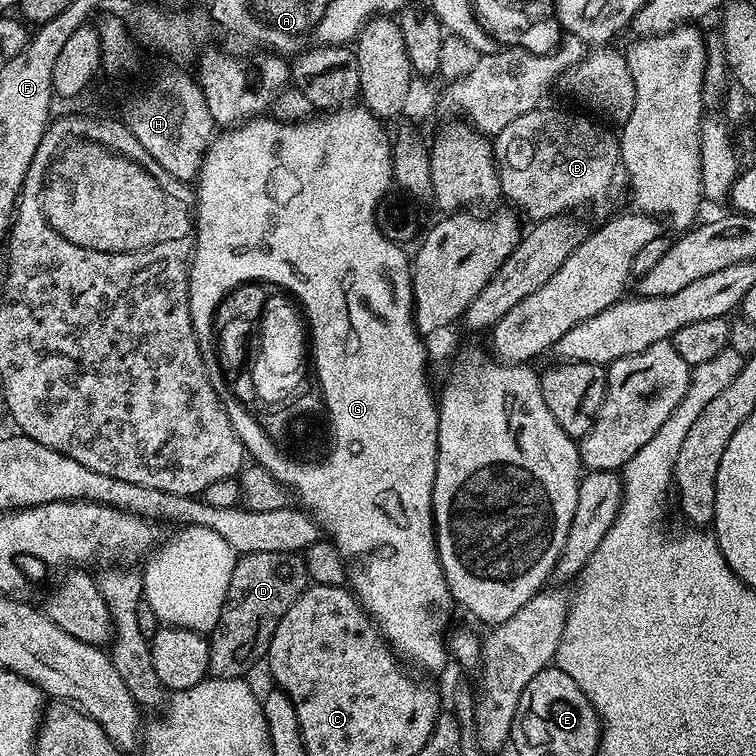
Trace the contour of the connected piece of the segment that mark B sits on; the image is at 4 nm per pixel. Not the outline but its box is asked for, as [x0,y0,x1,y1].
[494,106,620,222]

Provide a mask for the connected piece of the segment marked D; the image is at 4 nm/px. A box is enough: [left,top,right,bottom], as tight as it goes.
[208,552,310,680]

